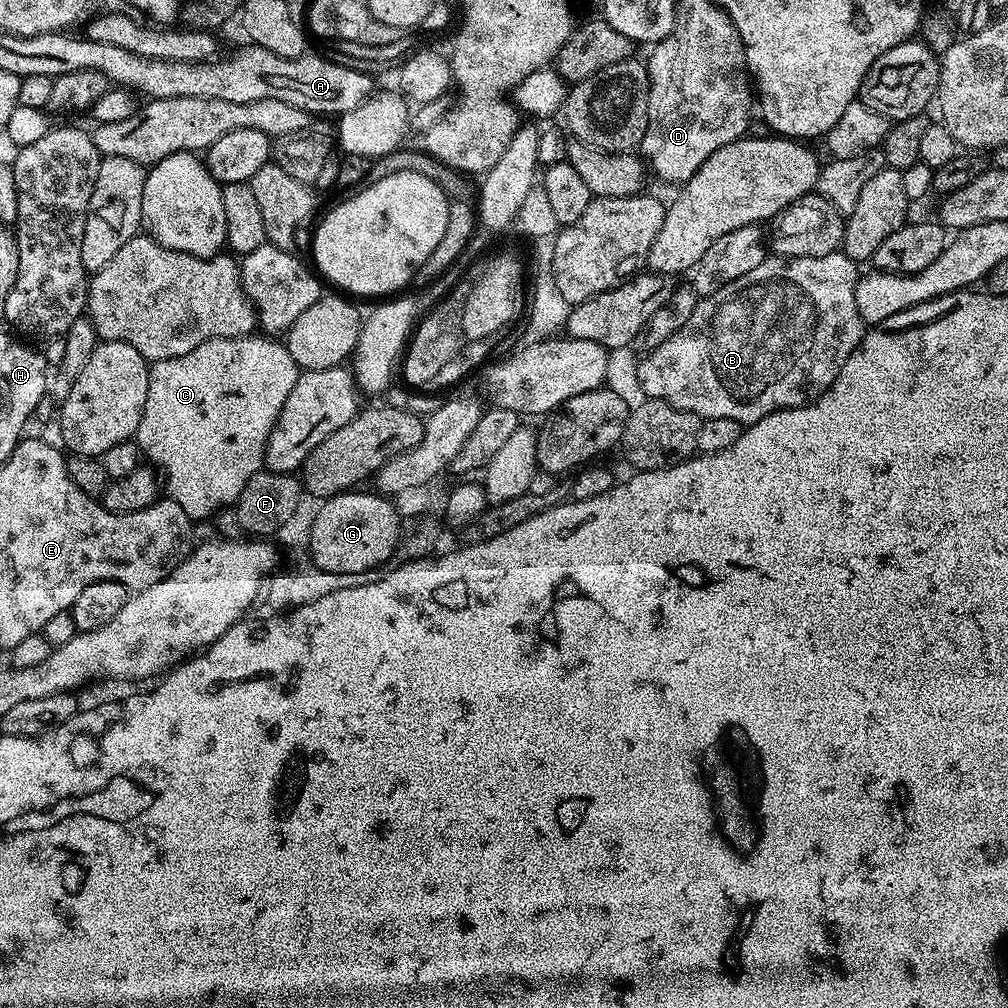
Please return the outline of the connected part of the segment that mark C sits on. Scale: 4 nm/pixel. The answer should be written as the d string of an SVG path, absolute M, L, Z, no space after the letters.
M256 335L207 340L202 346L194 346L190 354L157 360L148 369L146 406L134 443L163 473L162 480L170 499L178 502L194 522L214 515L227 504L228 507L235 505L246 482L264 468L264 447L270 430L301 374L287 347L276 341L279 339Z

